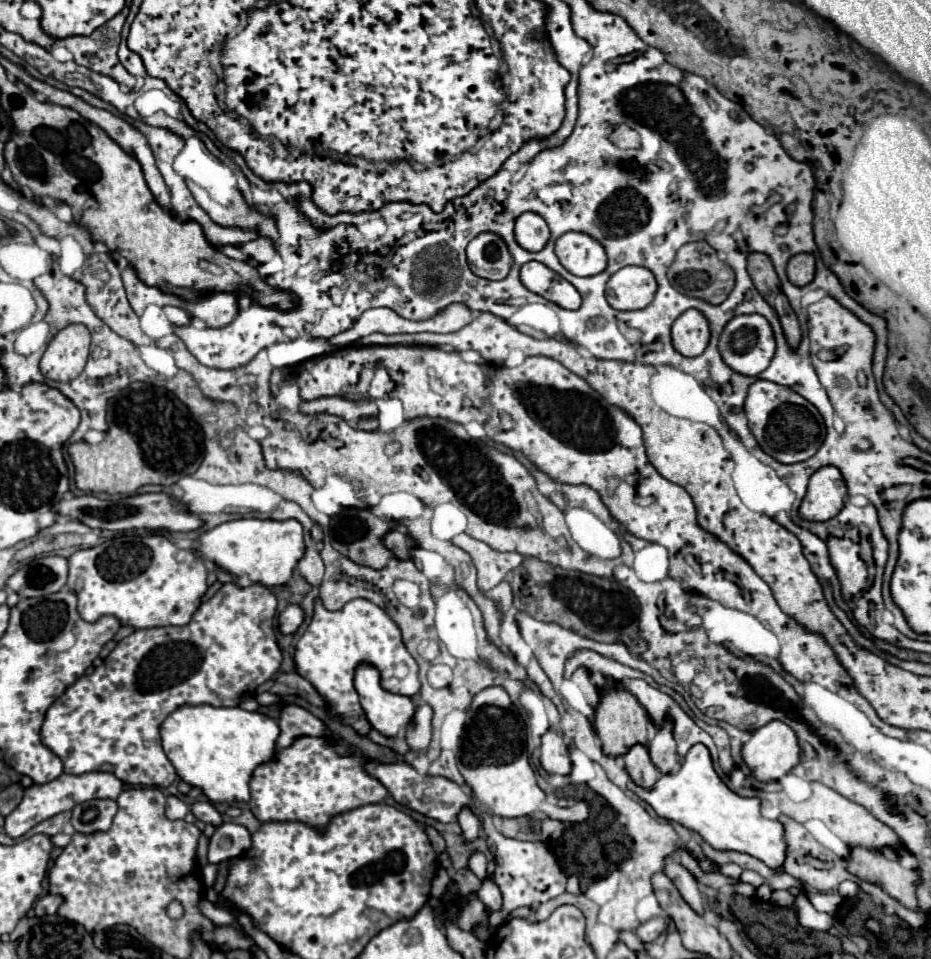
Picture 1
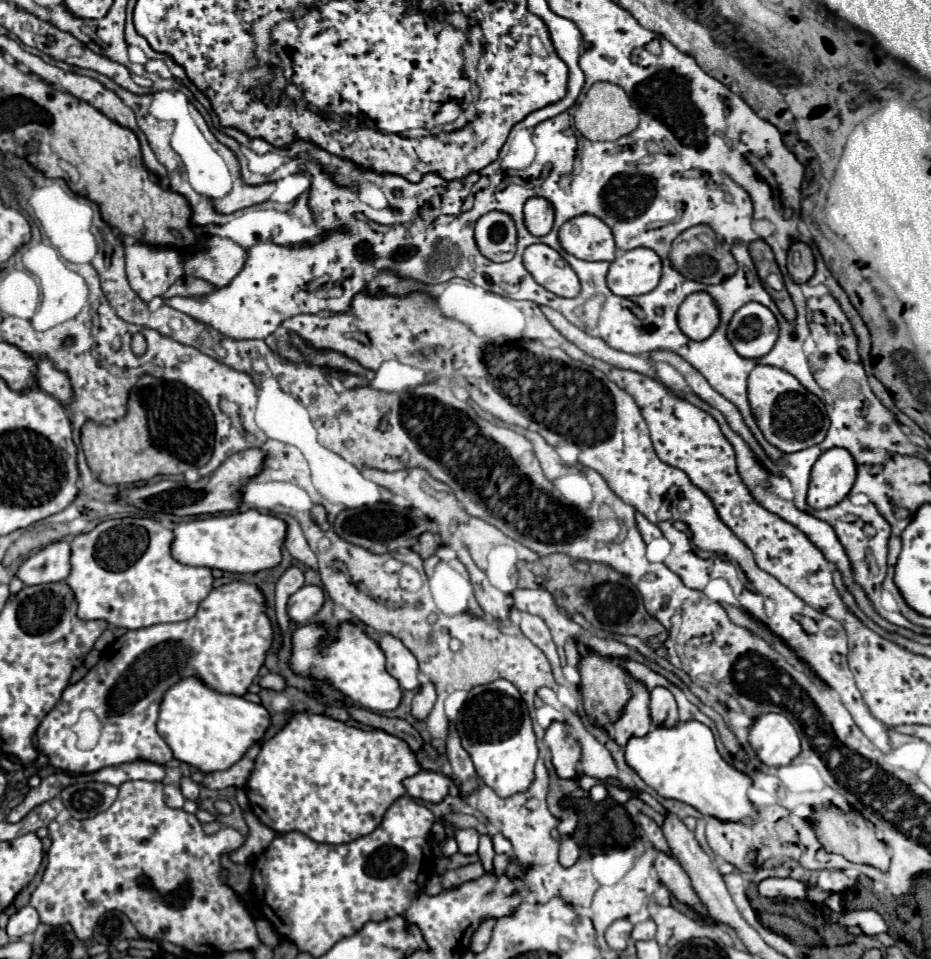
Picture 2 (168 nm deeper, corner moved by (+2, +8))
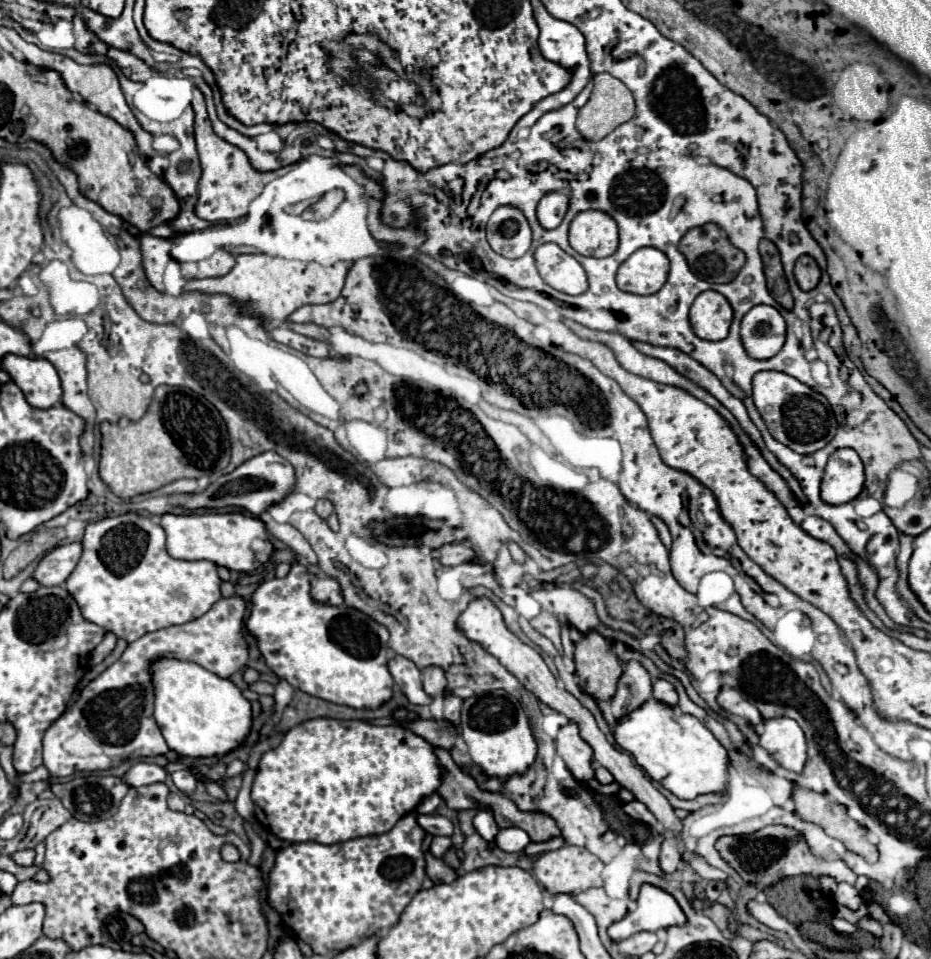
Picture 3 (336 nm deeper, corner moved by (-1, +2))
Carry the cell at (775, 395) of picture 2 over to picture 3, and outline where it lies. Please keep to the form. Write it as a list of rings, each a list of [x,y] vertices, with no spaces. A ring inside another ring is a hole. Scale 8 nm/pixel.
[[[757,372],[753,376],[753,402],[773,438],[799,454],[813,454],[825,448],[837,432],[837,420],[827,398],[783,372]]]

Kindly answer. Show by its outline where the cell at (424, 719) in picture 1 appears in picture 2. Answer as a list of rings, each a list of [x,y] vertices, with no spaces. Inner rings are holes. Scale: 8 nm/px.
[[[422,684],[420,690],[416,692],[414,700],[412,700],[412,716],[414,720],[426,720],[432,706],[436,702],[436,692],[434,692],[434,686],[432,684]]]

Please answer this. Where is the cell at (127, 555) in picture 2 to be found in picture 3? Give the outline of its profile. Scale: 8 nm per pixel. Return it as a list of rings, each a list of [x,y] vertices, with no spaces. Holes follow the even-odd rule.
[[[127,512],[121,516],[103,518],[87,524],[83,538],[83,556],[71,576],[67,578],[67,590],[75,598],[81,608],[85,620],[99,624],[107,632],[113,632],[117,638],[127,642],[135,642],[141,636],[191,622],[203,616],[217,600],[221,600],[221,578],[217,576],[217,568],[207,560],[175,560],[165,550],[165,532],[159,524],[153,524],[147,516]]]

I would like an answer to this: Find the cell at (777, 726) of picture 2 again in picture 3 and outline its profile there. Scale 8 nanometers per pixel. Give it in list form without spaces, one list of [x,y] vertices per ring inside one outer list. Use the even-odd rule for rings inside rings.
[[[793,718],[765,720],[759,744],[787,770],[801,772],[807,758],[807,744],[801,726]]]

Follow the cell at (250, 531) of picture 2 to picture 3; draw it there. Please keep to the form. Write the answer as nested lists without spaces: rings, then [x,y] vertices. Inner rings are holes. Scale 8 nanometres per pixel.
[[[243,512],[163,514],[159,524],[167,534],[167,552],[179,560],[209,560],[235,572],[253,572],[273,552],[265,524]]]

